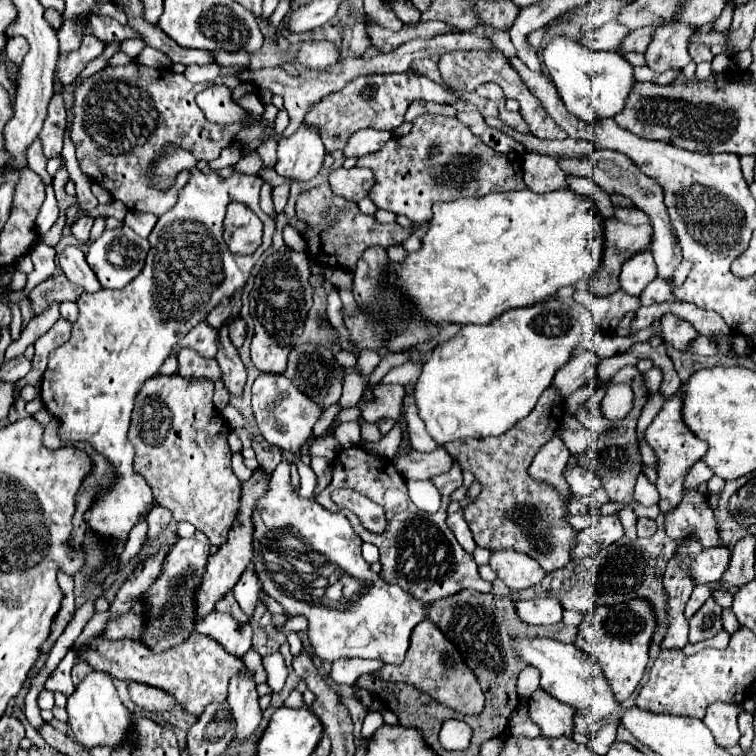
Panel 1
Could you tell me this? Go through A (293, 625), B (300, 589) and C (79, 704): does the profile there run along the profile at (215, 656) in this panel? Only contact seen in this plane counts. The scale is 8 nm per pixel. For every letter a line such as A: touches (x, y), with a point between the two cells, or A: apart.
A: apart
B: apart
C: touches (106, 672)

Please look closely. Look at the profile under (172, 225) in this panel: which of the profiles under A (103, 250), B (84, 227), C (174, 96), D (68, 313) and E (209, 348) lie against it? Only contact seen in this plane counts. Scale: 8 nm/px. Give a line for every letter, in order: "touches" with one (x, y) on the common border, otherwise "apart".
A: touches (138, 273)
B: apart
C: touches (171, 206)
D: touches (77, 311)
E: touches (186, 334)

